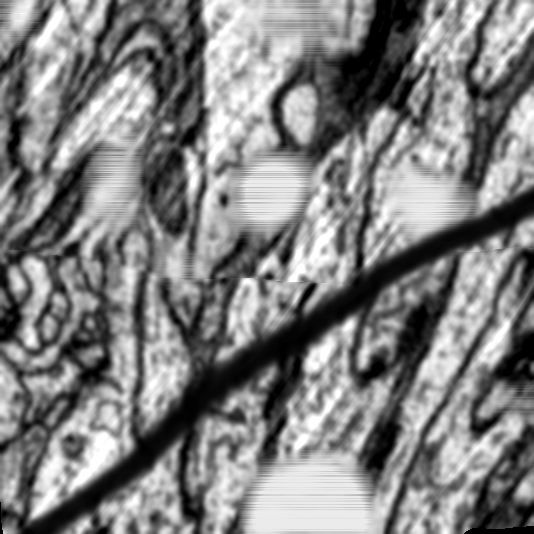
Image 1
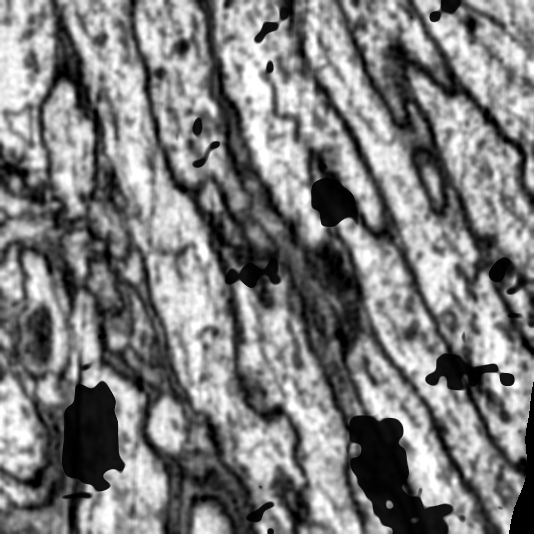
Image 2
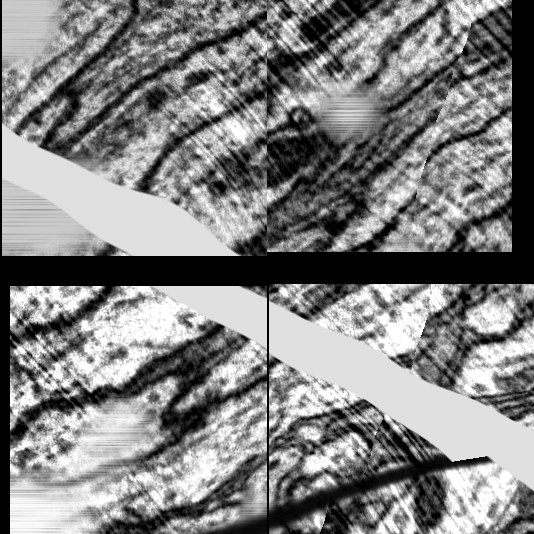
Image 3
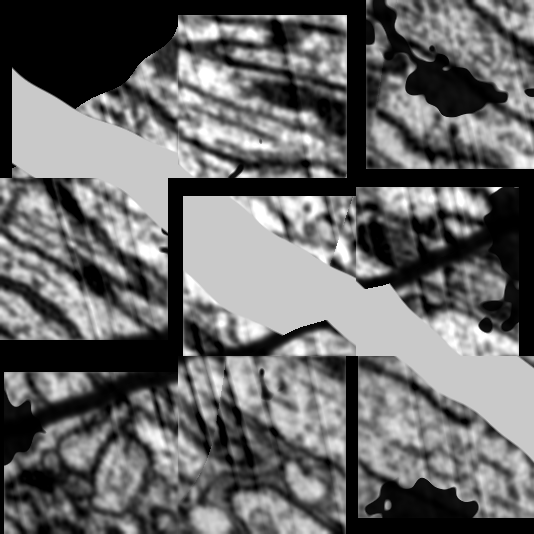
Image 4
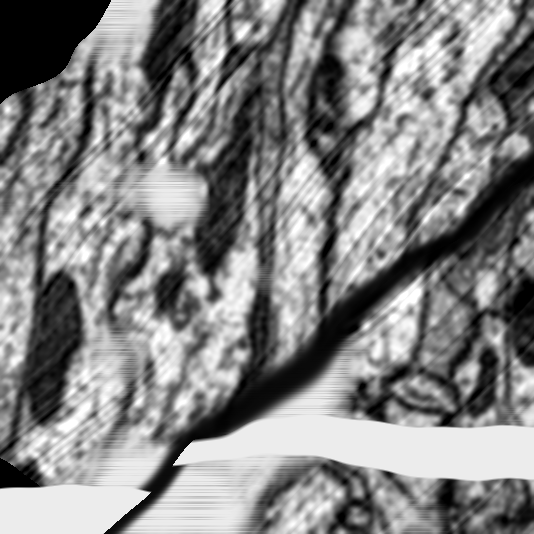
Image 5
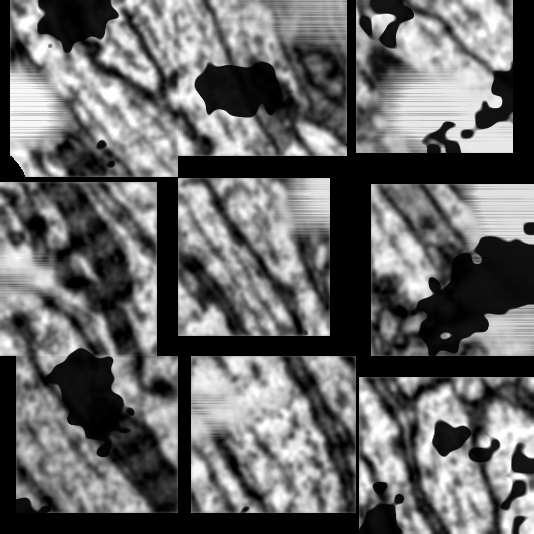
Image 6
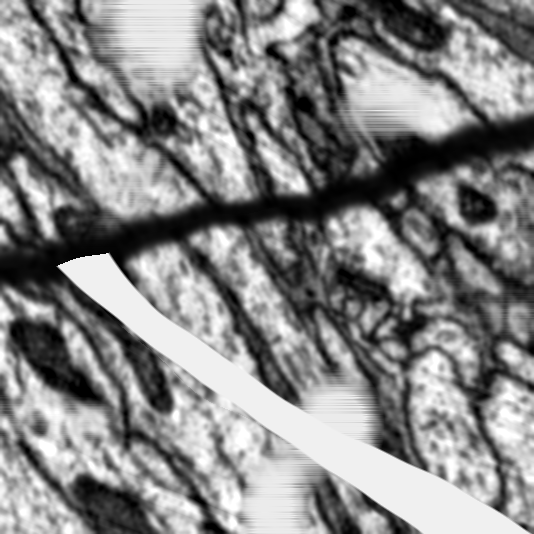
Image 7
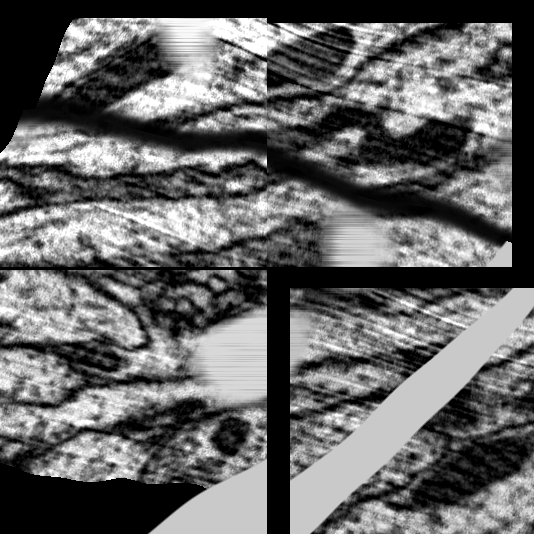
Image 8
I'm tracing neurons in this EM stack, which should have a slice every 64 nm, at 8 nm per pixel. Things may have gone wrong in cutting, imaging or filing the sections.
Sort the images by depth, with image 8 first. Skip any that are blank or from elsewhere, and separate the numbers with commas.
8, 7, 6, 5, 4, 3, 2, 1

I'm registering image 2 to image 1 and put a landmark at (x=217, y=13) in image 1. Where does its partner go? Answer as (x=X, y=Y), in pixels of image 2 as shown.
(x=91, y=510)

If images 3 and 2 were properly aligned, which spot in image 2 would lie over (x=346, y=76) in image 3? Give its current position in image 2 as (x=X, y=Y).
(x=406, y=359)

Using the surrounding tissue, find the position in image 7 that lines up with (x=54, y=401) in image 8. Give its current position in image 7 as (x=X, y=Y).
(x=530, y=397)

